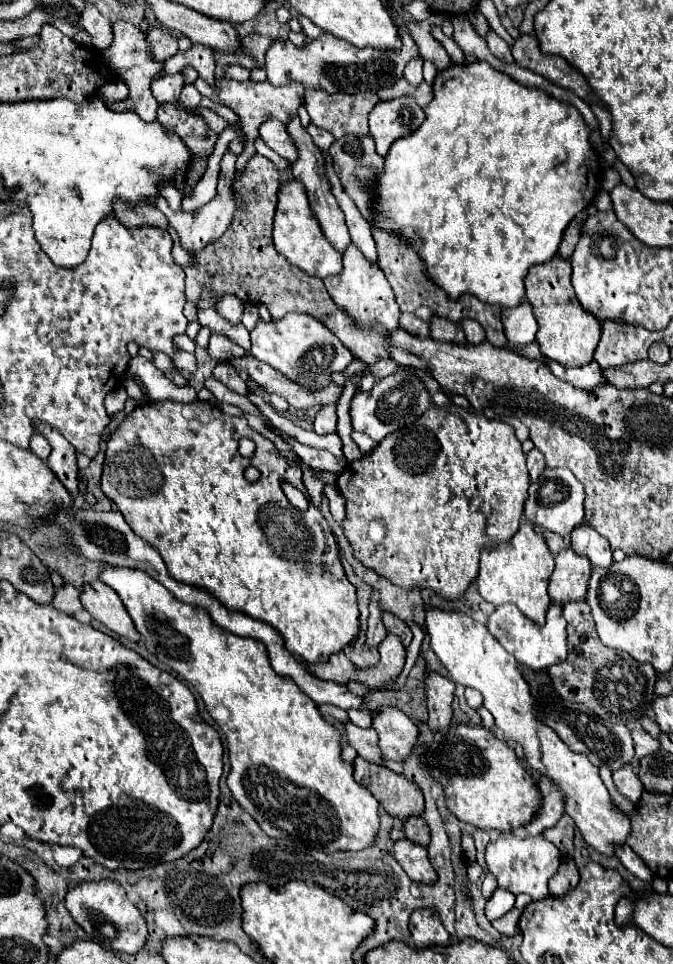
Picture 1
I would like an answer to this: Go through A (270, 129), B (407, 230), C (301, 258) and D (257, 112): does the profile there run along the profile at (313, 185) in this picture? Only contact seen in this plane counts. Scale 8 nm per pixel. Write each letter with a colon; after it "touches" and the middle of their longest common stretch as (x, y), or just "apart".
A: touches (293, 141)
B: apart
C: touches (316, 218)
D: touches (291, 118)

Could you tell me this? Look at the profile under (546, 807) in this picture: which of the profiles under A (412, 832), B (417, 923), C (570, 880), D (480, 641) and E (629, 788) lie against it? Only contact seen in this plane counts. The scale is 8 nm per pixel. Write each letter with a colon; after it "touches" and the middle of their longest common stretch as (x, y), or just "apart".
A: apart
B: apart
C: apart
D: touches (558, 788)
E: apart

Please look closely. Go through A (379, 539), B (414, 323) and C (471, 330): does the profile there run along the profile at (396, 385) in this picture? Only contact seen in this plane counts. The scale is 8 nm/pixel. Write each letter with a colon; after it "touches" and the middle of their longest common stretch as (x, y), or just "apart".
A: touches (406, 425)
B: apart
C: apart

